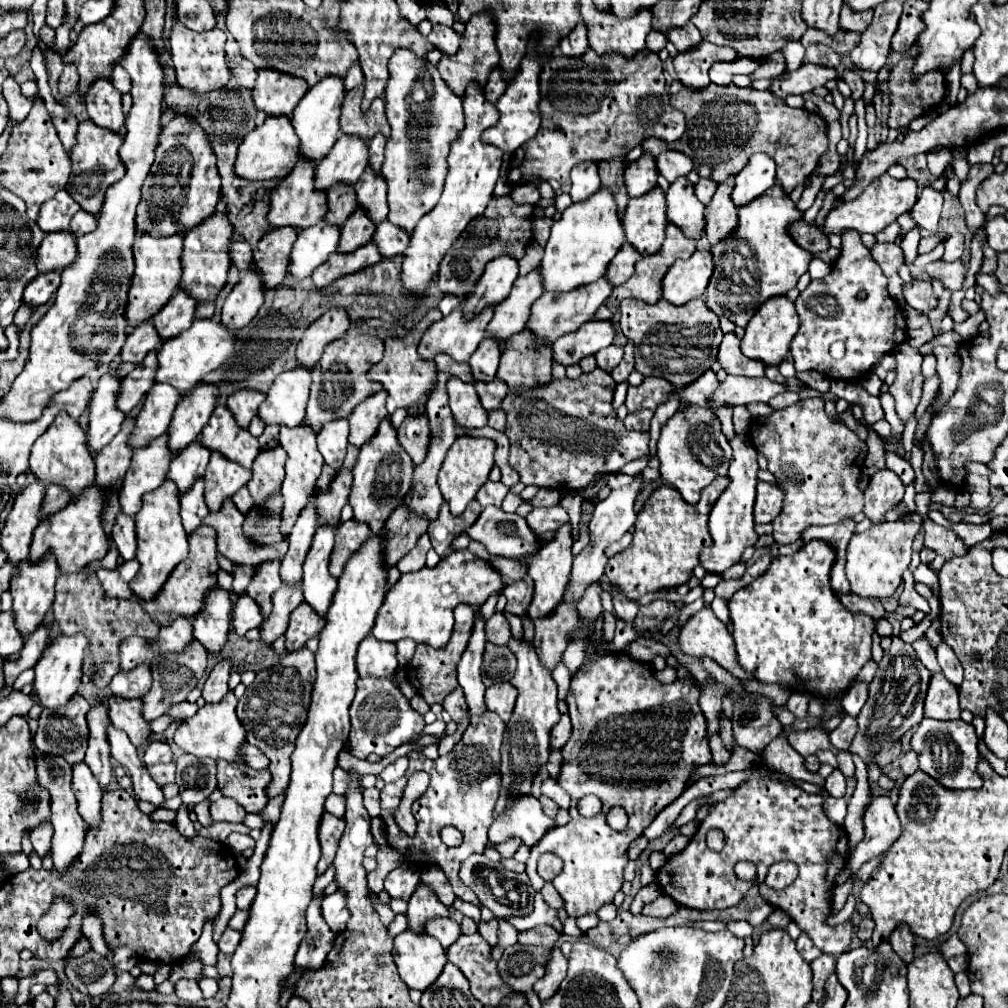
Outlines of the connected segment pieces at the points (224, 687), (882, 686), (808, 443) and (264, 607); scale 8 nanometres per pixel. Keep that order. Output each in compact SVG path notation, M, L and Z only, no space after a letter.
M222 657L214 669L210 671L204 687L202 687L202 697L206 703L216 703L224 697L224 693L228 693L228 677L232 671L234 661L230 657Z
M894 637L892 645L884 651L880 669L870 683L870 695L862 707L858 721L858 733L850 743L850 753L866 759L876 759L884 747L896 743L908 729L916 727L924 717L924 693L928 689L930 671L922 665L912 645Z
M820 397L802 399L800 403L774 411L772 415L752 419L748 437L750 437L750 443L766 455L768 471L774 473L778 487L784 491L784 507L780 515L772 521L772 527L774 527L772 535L776 543L794 543L800 539L800 533L808 525L830 525L830 523L842 521L844 517L854 517L856 513L862 511L864 499L862 499L862 491L858 489L858 479L860 479L860 469L868 453L868 447L846 425L834 423L828 419L824 411L824 401Z
M264 561L264 563L260 563L260 573L256 573L256 581L252 581L252 585L248 585L248 593L246 595L250 595L258 603L264 619L272 611L270 597L282 583L278 571L280 571L280 563Z

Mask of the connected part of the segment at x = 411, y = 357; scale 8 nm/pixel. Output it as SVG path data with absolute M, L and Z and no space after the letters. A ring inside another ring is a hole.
M430 309L426 313L426 317L416 327L412 327L404 337L386 337L384 357L382 357L380 363L376 363L370 369L368 379L370 381L380 381L382 387L388 391L388 401L386 401L388 413L394 413L398 407L408 409L412 405L422 405L426 401L426 395L432 389L432 383L436 379L436 363L434 361L424 361L418 355L418 343L420 343L420 337L424 335L424 329L432 321L438 321L440 317L442 317L440 309Z

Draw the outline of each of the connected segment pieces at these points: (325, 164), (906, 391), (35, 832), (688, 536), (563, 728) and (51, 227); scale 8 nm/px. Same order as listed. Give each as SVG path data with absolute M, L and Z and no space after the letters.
M342 135L316 167L316 189L328 191L334 183L356 183L368 167L368 141Z
M902 343L894 349L894 357L898 363L898 375L896 381L890 385L890 393L896 399L898 417L902 419L902 423L906 423L914 415L922 395L924 383L924 377L920 373L922 355L910 345Z
M48 821L32 829L32 845L40 857L50 851L50 839L52 839L52 825Z
M716 477L712 485L702 489L702 499L696 505L688 505L668 483L656 487L646 499L642 511L636 515L634 539L630 547L610 557L606 565L608 581L616 585L620 583L620 589L624 589L624 593L628 593L628 597L632 599L650 593L652 589L686 583L692 575L692 569L698 565L700 549L712 545L712 537L708 533L708 515L728 483L728 477Z
M558 701L558 709L560 709L560 721L554 725L552 729L552 735L550 735L550 749L560 749L568 737L570 737L570 731L572 731L572 725L570 725L570 717L568 717L568 709L566 709L565 701Z
M58 191L50 201L46 201L40 209L38 225L42 231L62 231L68 229L72 215L80 209L76 201L68 195L68 191Z

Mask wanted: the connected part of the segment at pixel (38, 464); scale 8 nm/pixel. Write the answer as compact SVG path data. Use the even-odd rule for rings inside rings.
M60 411L56 415L56 419L52 421L52 425L48 427L48 431L42 437L38 437L38 441L34 443L32 457L30 457L30 469L46 485L50 485L50 483L64 485L70 491L72 499L78 497L78 493L80 493L80 489L84 489L84 485L94 483L94 475L96 475L94 459L88 451L86 433L78 425L78 421L72 419L66 411Z

